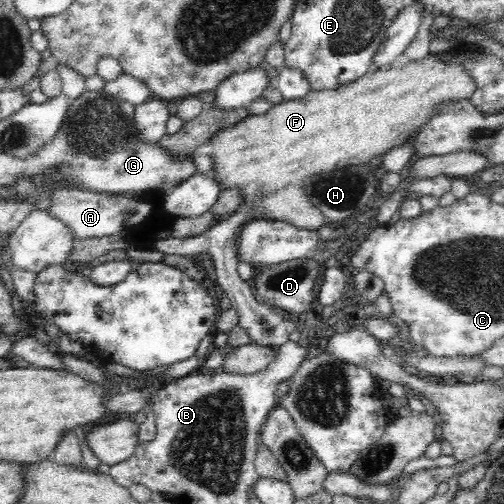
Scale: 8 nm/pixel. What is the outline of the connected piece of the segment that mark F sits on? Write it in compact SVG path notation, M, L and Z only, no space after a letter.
M428 56L423 58L422 61L410 61L408 66L396 70L388 70L388 72L382 72L381 69L371 69L362 78L358 78L350 84L344 84L342 88L336 88L334 90L326 91L310 91L307 92L302 98L295 99L283 99L278 104L271 105L270 110L261 115L250 115L236 121L233 125L216 129L206 142L206 147L209 146L210 160L212 160L212 178L218 182L218 189L221 192L225 191L238 191L240 193L241 203L251 208L255 218L258 219L270 219L280 220L292 224L298 228L298 230L306 230L308 232L315 232L316 228L323 224L333 224L328 221L328 217L324 219L322 213L314 208L313 204L310 204L308 196L304 187L304 180L310 178L310 176L316 176L316 174L322 174L326 171L338 171L347 169L350 166L360 166L360 164L369 164L371 160L374 160L376 156L386 154L394 147L398 147L400 144L404 144L405 140L410 136L417 134L420 131L420 126L426 124L434 114L440 112L442 108L442 102L454 102L458 99L470 99L474 90L476 90L476 81L466 76L466 69L456 68L456 66L446 66L446 56Z

